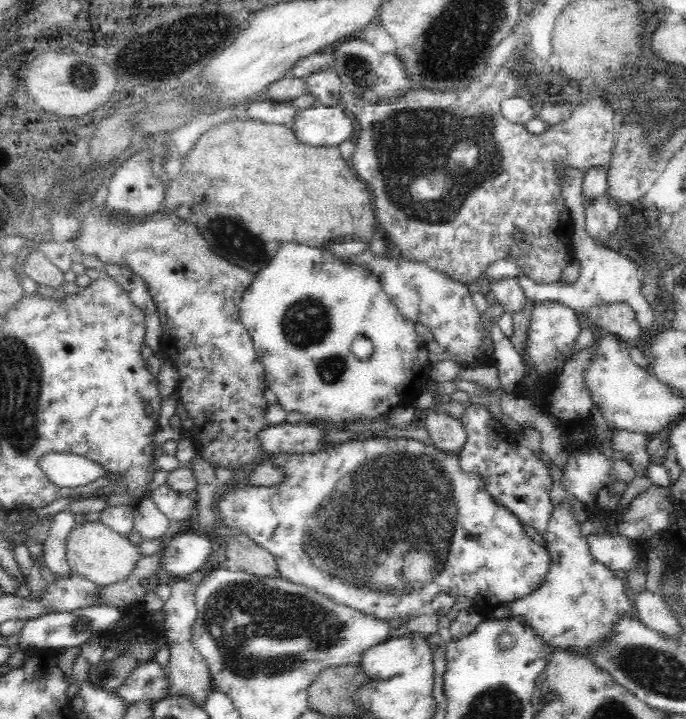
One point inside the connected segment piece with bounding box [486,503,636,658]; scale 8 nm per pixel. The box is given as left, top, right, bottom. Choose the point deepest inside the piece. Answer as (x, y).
(579, 606)

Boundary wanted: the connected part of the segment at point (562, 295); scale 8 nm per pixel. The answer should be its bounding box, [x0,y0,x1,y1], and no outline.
[516,172,654,330]

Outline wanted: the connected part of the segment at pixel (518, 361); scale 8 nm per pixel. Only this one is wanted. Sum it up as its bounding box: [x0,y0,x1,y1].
[489,318,524,393]

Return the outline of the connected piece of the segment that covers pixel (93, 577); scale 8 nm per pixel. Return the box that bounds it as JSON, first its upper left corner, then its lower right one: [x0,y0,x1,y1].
[65,520,143,587]

